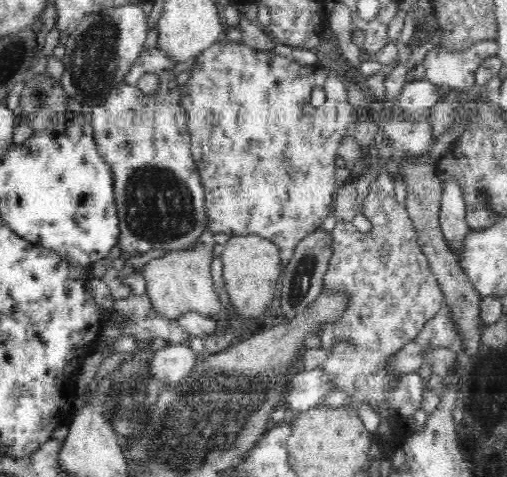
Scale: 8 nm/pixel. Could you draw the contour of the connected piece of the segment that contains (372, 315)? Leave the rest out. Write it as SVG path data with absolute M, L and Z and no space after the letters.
M386 170L379 174L378 180L371 186L371 193L363 199L359 209L360 215L364 215L371 222L371 231L361 233L351 221L336 222L332 232L332 254L329 267L323 276L323 285L347 286L353 290L353 301L345 311L345 315L331 321L321 327L316 334L321 339L321 347L310 350L301 358L301 369L322 369L332 375L332 386L335 390L342 390L357 402L367 404L377 413L381 413L381 404L385 403L390 408L391 418L381 419L377 431L372 434L373 439L389 445L389 449L397 449L401 443L413 432L408 432L402 417L397 416L390 406L390 394L399 383L400 375L388 375L384 369L384 359L395 355L401 347L411 343L424 325L445 308L444 295L438 279L433 275L429 260L423 253L418 240L418 233L414 223L408 214L408 210L399 204L395 193L393 177Z

